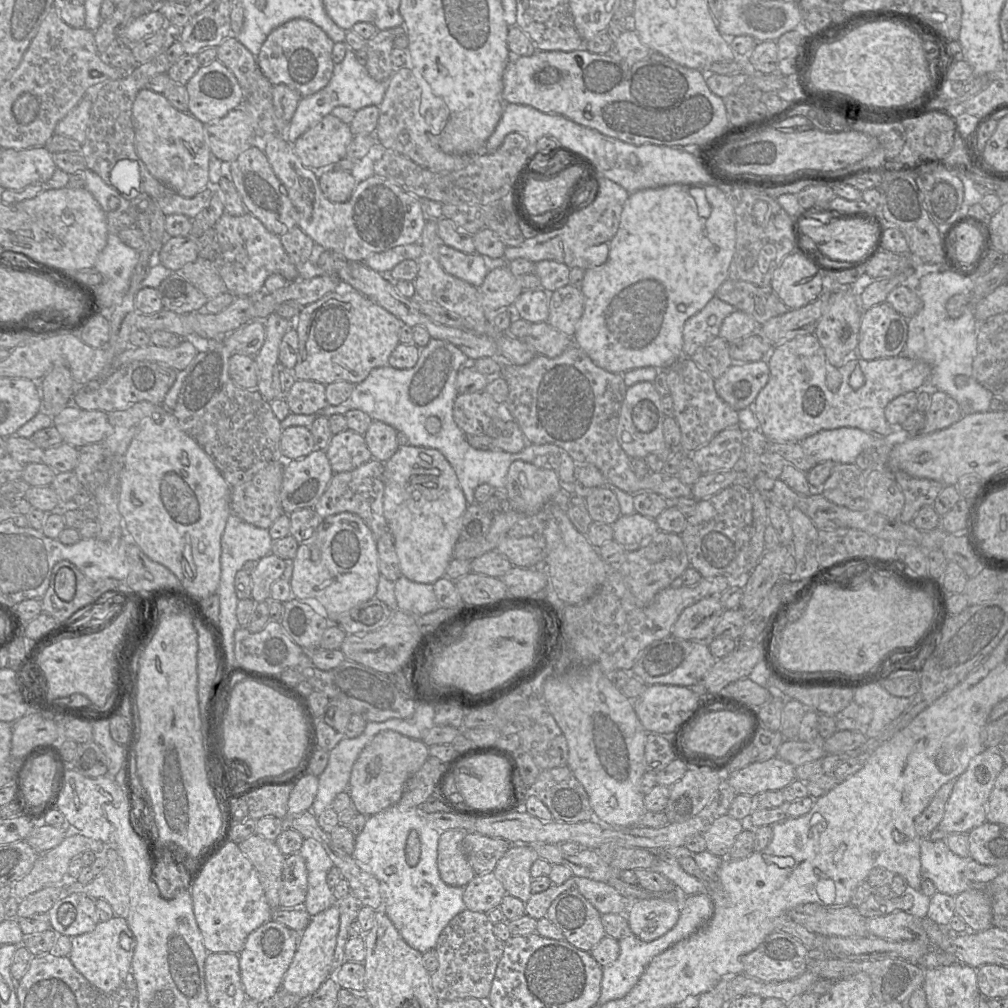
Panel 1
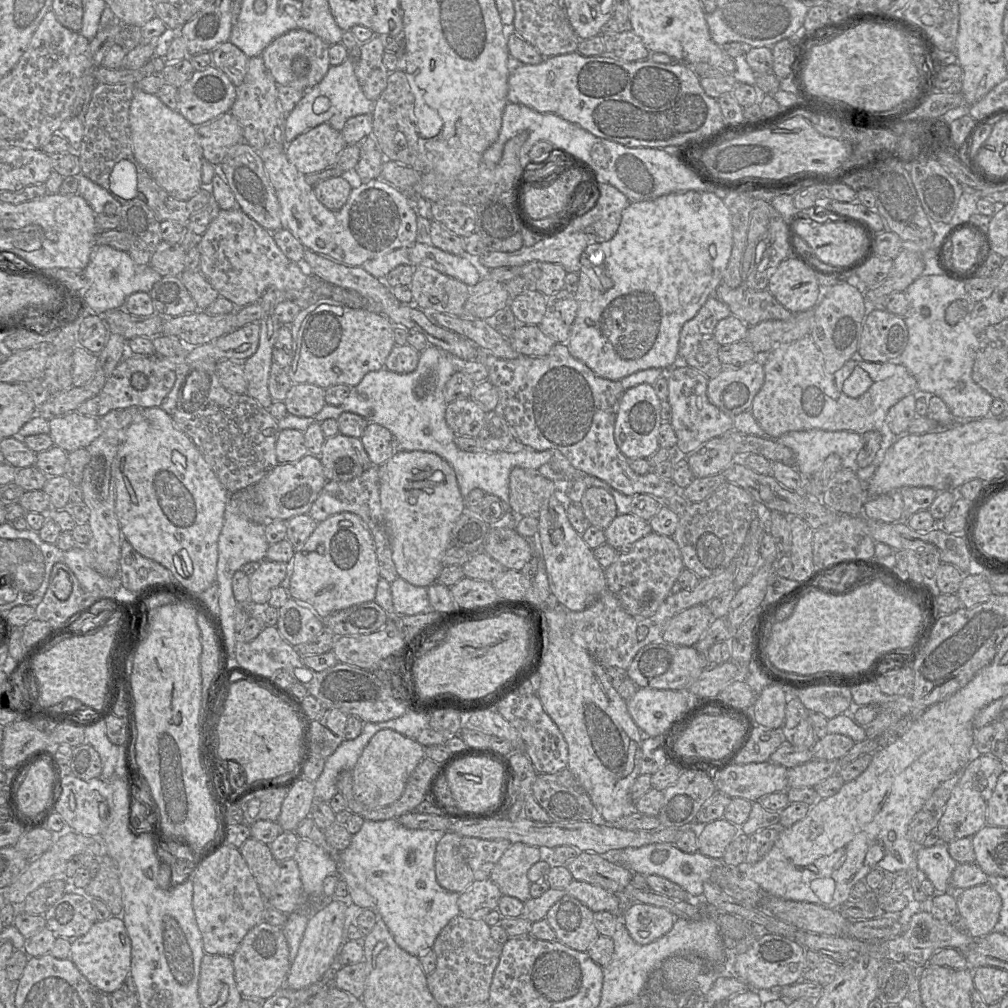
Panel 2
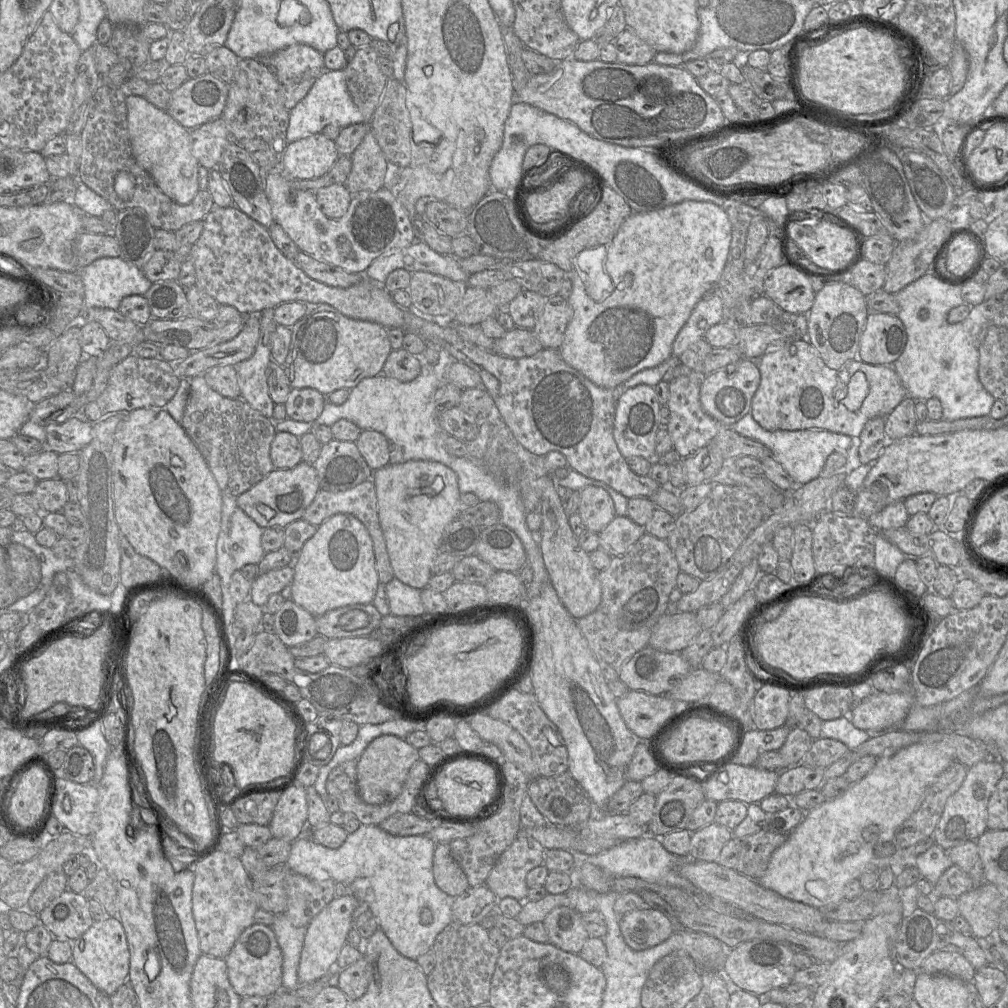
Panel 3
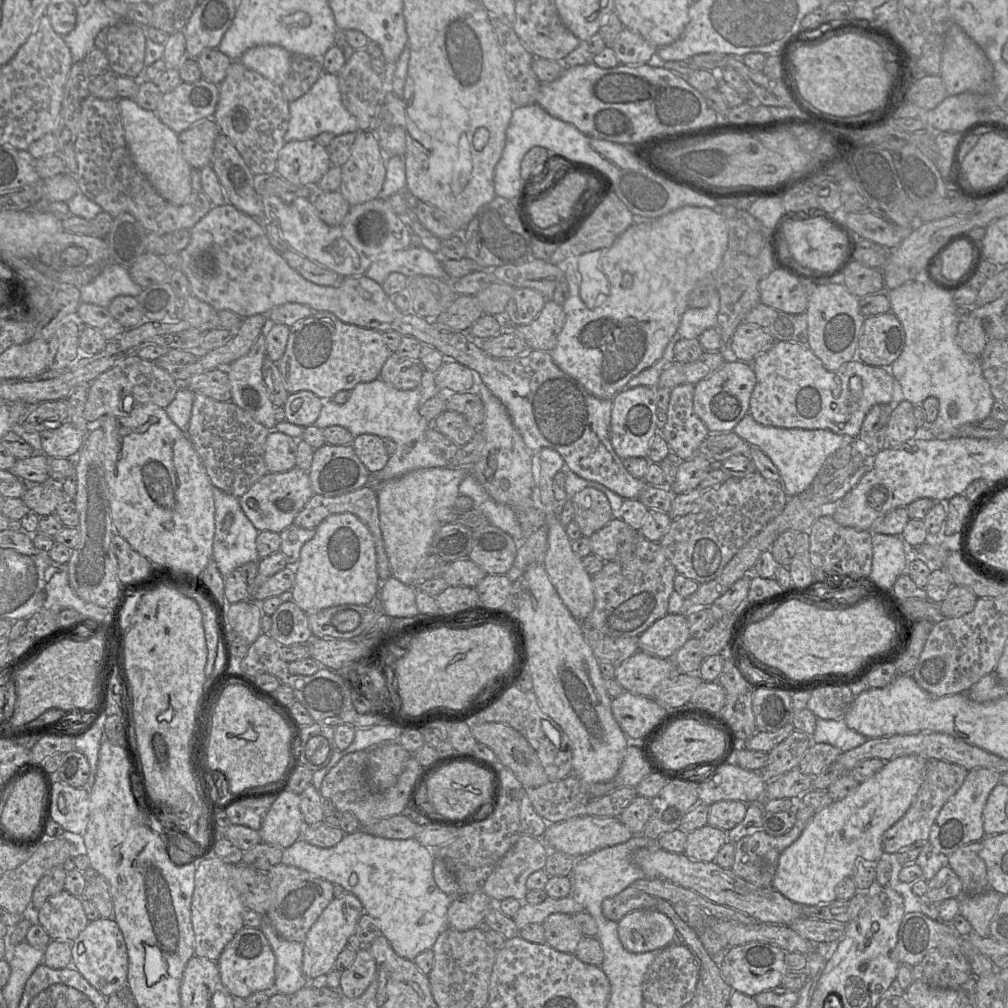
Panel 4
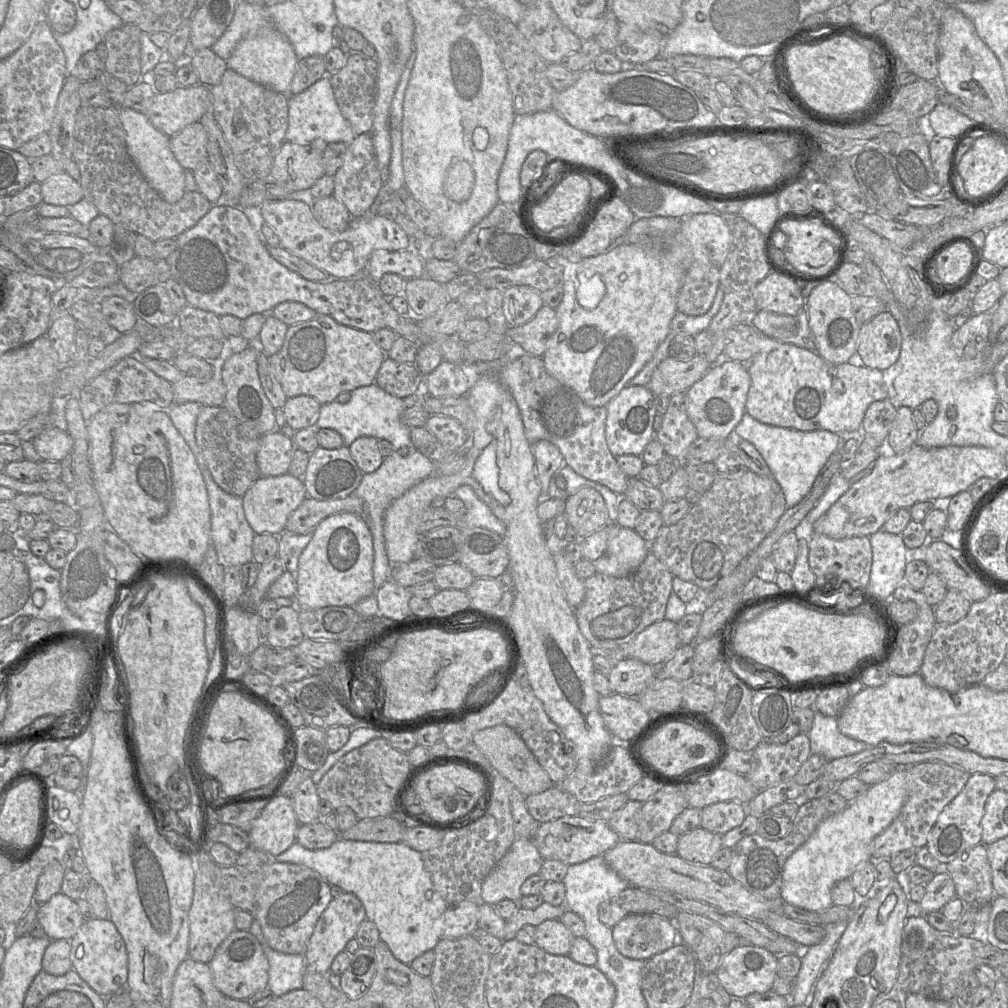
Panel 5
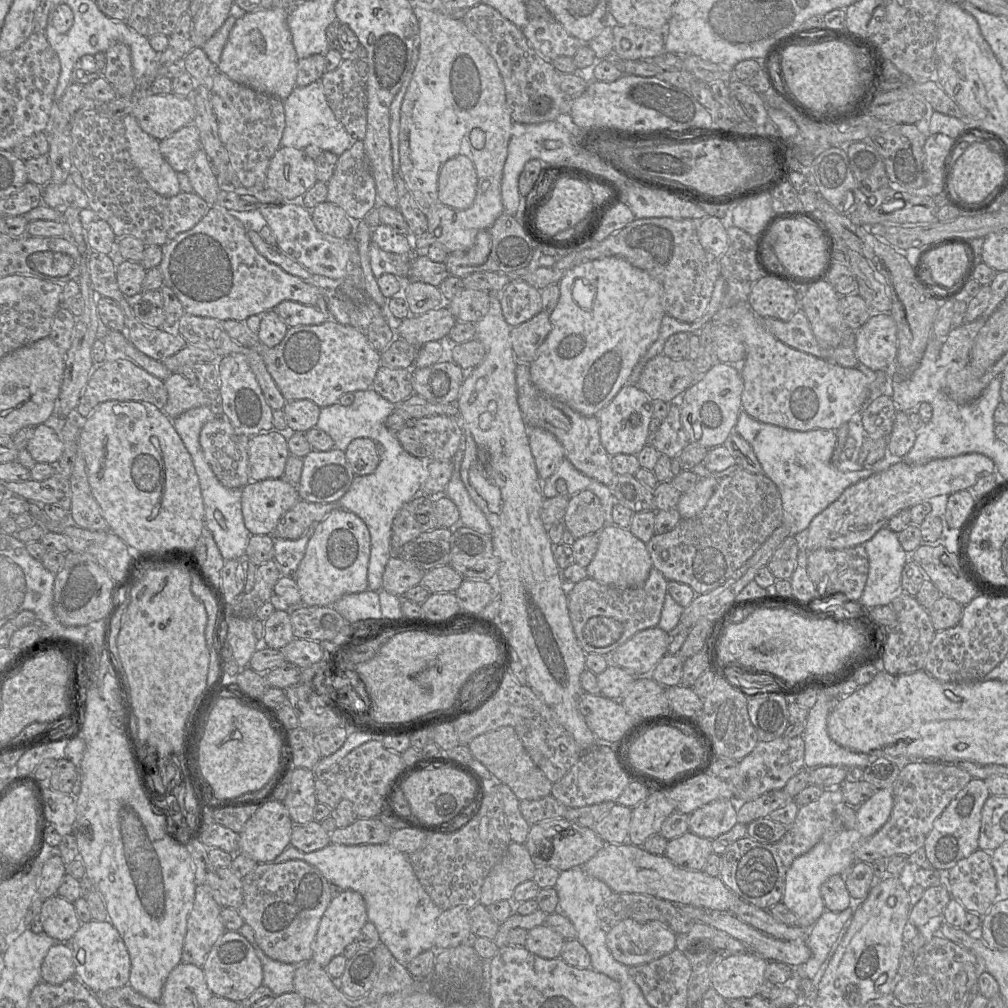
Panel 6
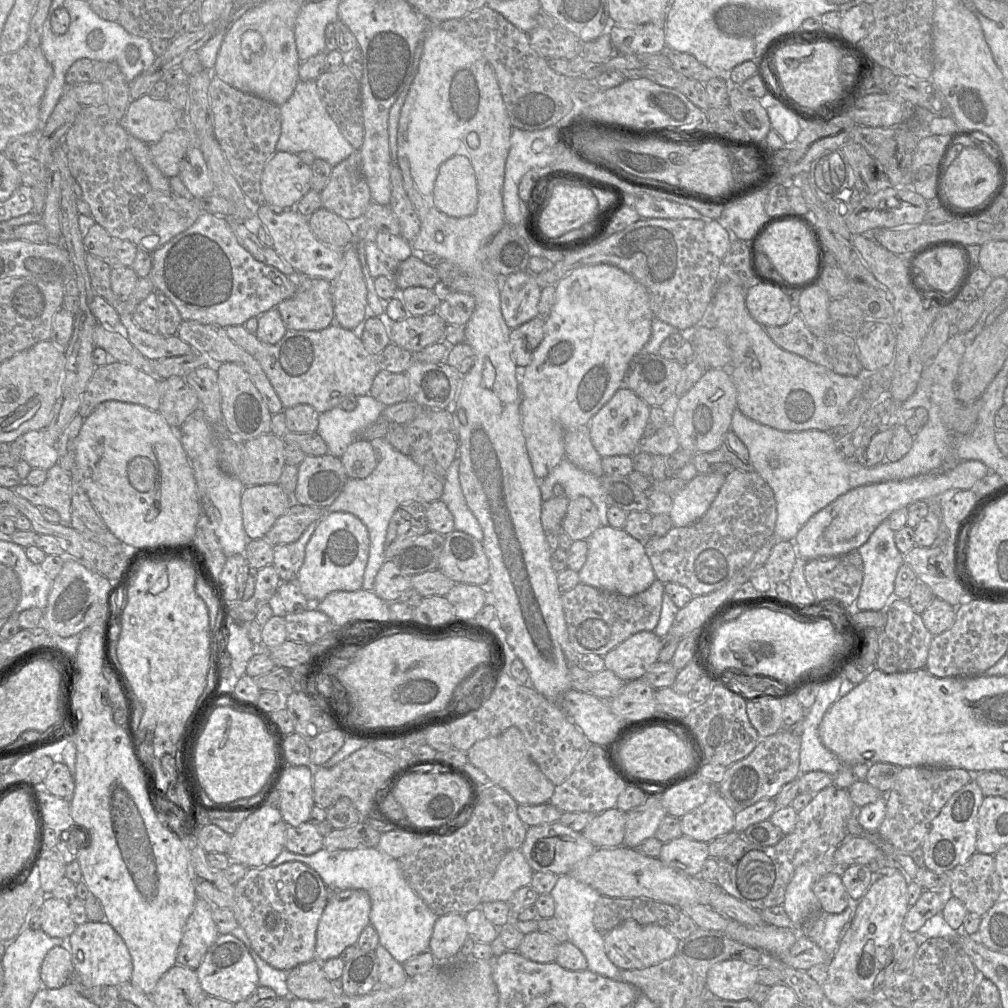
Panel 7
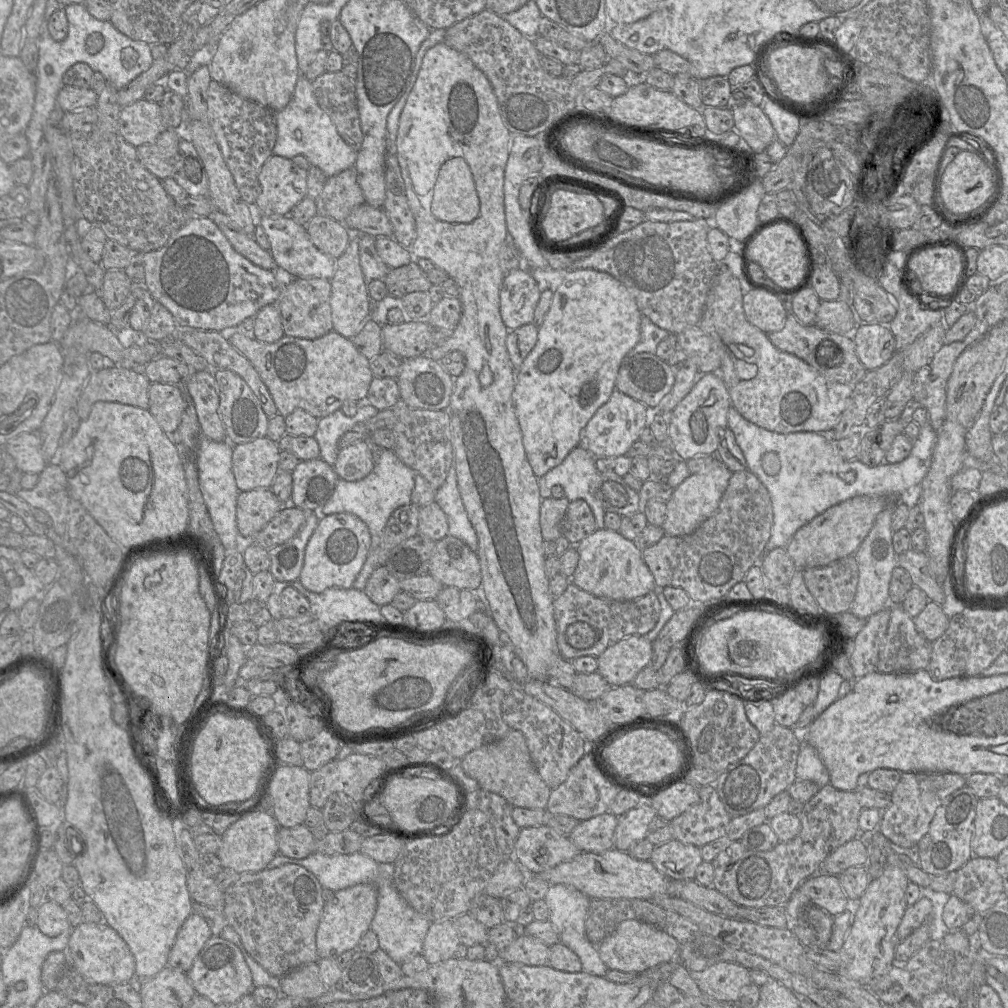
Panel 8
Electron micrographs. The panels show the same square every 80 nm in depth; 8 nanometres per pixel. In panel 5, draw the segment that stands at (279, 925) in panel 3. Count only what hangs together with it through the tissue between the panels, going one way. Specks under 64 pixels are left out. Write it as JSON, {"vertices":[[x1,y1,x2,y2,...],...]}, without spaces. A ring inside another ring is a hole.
{"vertices":[[254,919,248,930,259,941,269,963,268,988,275,997,303,988,303,976,307,970,301,954,284,954,272,949,267,943,261,926]]}

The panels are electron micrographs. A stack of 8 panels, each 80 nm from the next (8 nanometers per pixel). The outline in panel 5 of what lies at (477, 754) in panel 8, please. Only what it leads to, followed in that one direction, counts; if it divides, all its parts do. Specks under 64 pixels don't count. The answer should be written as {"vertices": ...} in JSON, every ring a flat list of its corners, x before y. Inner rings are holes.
{"vertices":[[499,724,476,731,471,741,485,755,492,768,509,780,524,796,541,793,554,785,519,734]]}

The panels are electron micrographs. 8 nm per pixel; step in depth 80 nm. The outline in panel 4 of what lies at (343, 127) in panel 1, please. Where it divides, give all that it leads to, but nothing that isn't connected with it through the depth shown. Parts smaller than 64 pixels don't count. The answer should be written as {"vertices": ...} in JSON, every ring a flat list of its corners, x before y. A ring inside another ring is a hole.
{"vertices":[[314,138,293,140,279,151,275,173,296,185,317,184,331,166,327,148]]}

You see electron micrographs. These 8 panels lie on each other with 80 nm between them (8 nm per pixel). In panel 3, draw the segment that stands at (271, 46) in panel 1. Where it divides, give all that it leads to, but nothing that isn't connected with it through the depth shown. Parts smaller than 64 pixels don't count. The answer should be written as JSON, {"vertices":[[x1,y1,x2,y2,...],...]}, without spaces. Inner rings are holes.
{"vertices":[[293,44,268,58,268,65,280,84,292,78,318,78,324,71,324,55,306,44]]}

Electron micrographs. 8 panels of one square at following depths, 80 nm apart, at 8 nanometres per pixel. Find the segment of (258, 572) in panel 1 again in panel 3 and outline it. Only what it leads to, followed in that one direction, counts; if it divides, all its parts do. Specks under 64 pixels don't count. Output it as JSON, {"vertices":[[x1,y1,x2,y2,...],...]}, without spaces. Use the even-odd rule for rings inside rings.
{"vertices":[[292,565,268,571,252,581,251,601,264,607,272,594,280,593,287,585,291,585,294,577]]}

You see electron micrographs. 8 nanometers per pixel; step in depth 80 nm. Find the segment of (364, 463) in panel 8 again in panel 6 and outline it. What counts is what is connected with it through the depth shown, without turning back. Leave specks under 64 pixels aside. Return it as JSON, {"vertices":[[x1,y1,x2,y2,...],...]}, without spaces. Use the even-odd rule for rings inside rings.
{"vertices":[[370,438,353,440,345,451,346,459,355,476,372,474,381,460,381,449]]}

